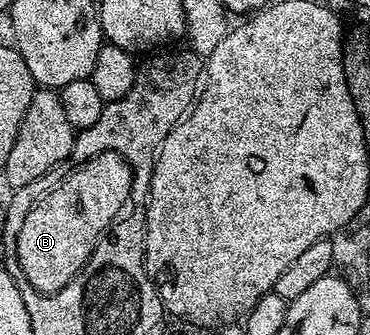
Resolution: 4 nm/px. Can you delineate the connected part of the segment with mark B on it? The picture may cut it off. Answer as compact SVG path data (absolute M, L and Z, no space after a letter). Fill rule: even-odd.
M103 149L95 154L95 157L88 158L83 165L76 166L55 189L50 189L47 193L45 190L35 201L32 211L28 211L24 227L20 227L20 235L16 239L17 268L20 276L28 279L37 293L59 293L73 277L78 276L79 271L88 263L92 251L98 246L98 240L105 237L107 229L119 220L120 214L127 208L130 188L134 182L130 165L112 149Z

